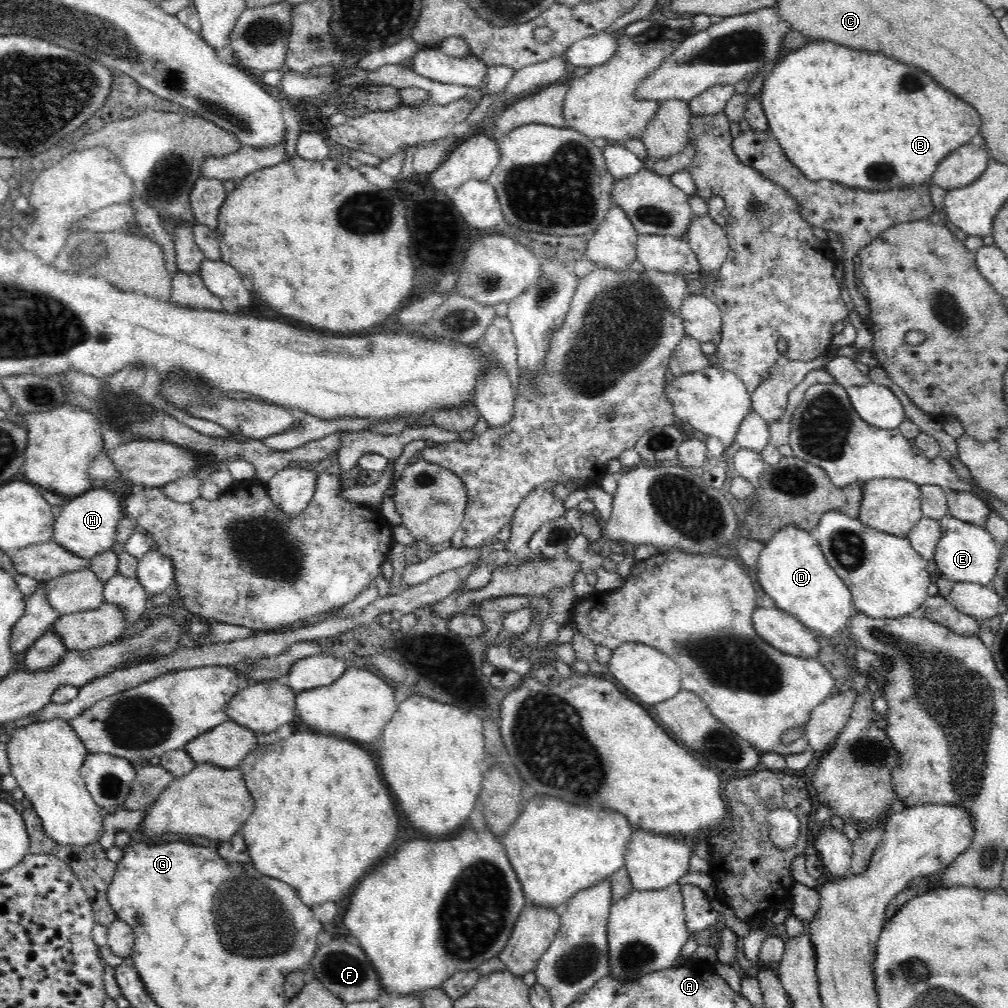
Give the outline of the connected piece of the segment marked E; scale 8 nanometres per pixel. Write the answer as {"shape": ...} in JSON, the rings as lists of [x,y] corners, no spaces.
{"shape":[[[952,516],[942,519],[940,525],[942,525],[942,534],[936,546],[934,560],[941,578],[990,586],[998,570],[1001,547],[996,544],[994,536],[986,526],[970,524]]]}

